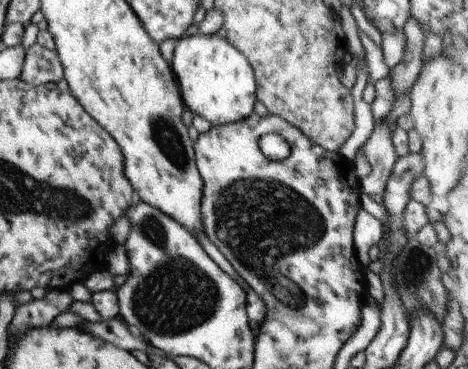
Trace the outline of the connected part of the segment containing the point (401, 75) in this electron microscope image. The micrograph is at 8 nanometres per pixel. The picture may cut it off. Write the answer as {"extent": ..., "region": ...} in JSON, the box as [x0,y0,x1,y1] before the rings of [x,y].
{"extent":[390,17,428,99],"region":[[[411,17],[403,29],[407,38],[407,53],[404,60],[390,70],[396,93],[395,99],[402,95],[402,93],[410,91],[419,77],[419,72],[424,65],[422,60],[423,42],[425,41],[425,35],[428,34]]]}

